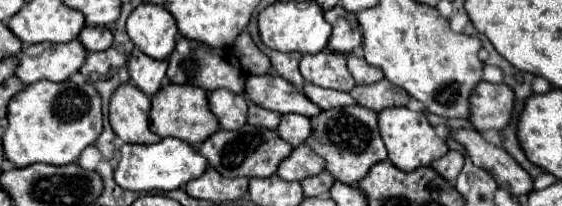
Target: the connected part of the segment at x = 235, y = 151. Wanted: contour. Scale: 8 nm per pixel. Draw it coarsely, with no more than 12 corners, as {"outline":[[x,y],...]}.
{"outline":[[218,130],[198,150],[222,176],[268,178],[292,146],[274,130]]}

